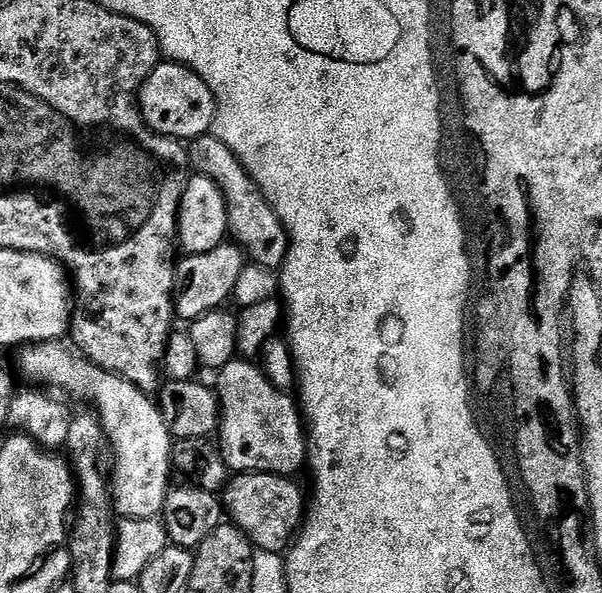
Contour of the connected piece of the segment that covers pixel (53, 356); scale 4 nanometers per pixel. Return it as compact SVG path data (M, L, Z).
M62 342L25 345L17 353L23 378L31 385L45 386L67 397L75 396L78 400L98 404L96 415L106 431L112 453L113 507L119 517L128 520L155 519L172 491L172 437L162 417L162 409L147 393L141 392L137 384L97 368L85 358L79 359L64 345Z

